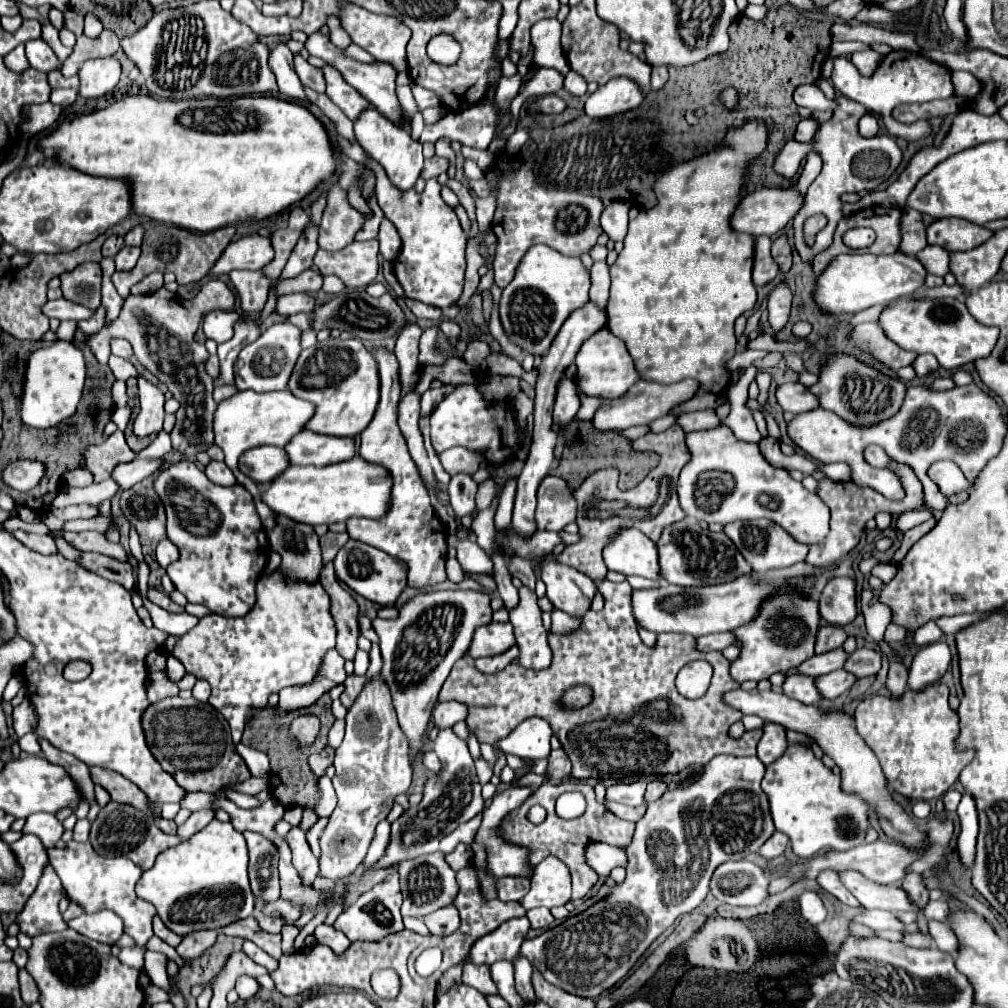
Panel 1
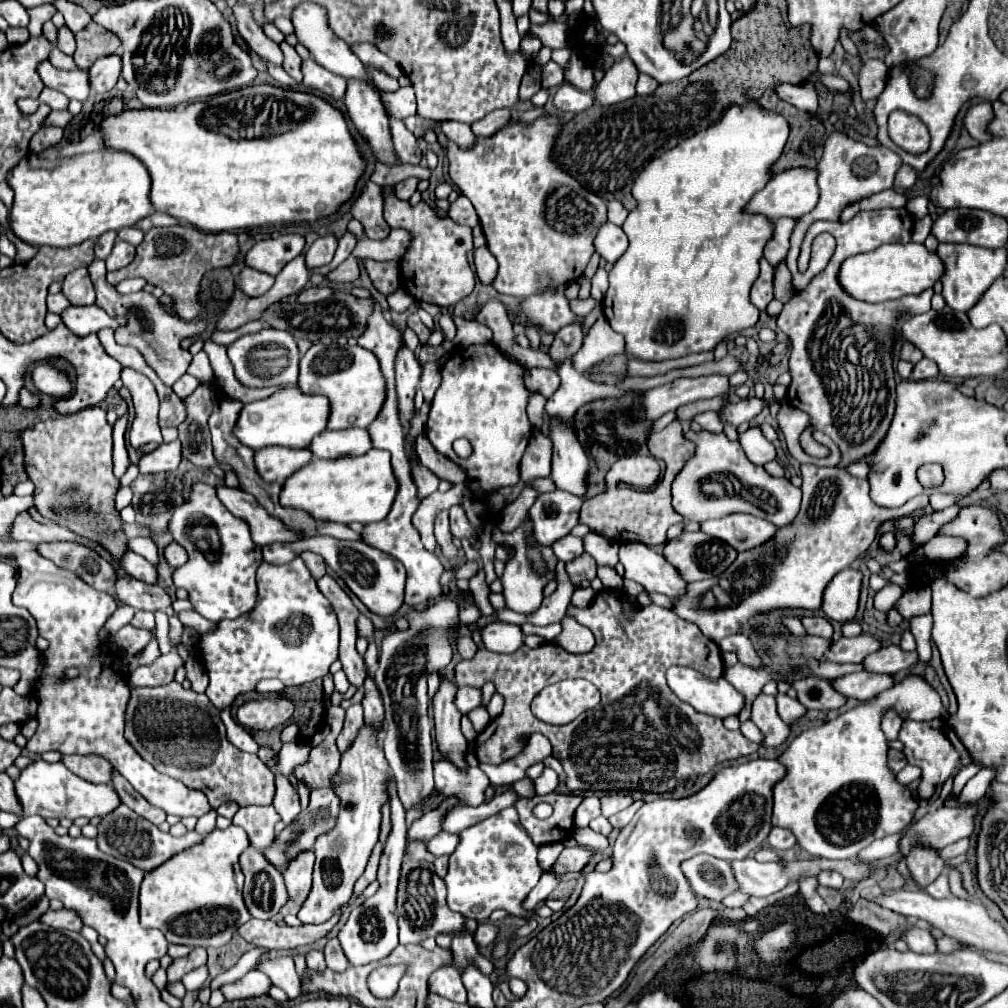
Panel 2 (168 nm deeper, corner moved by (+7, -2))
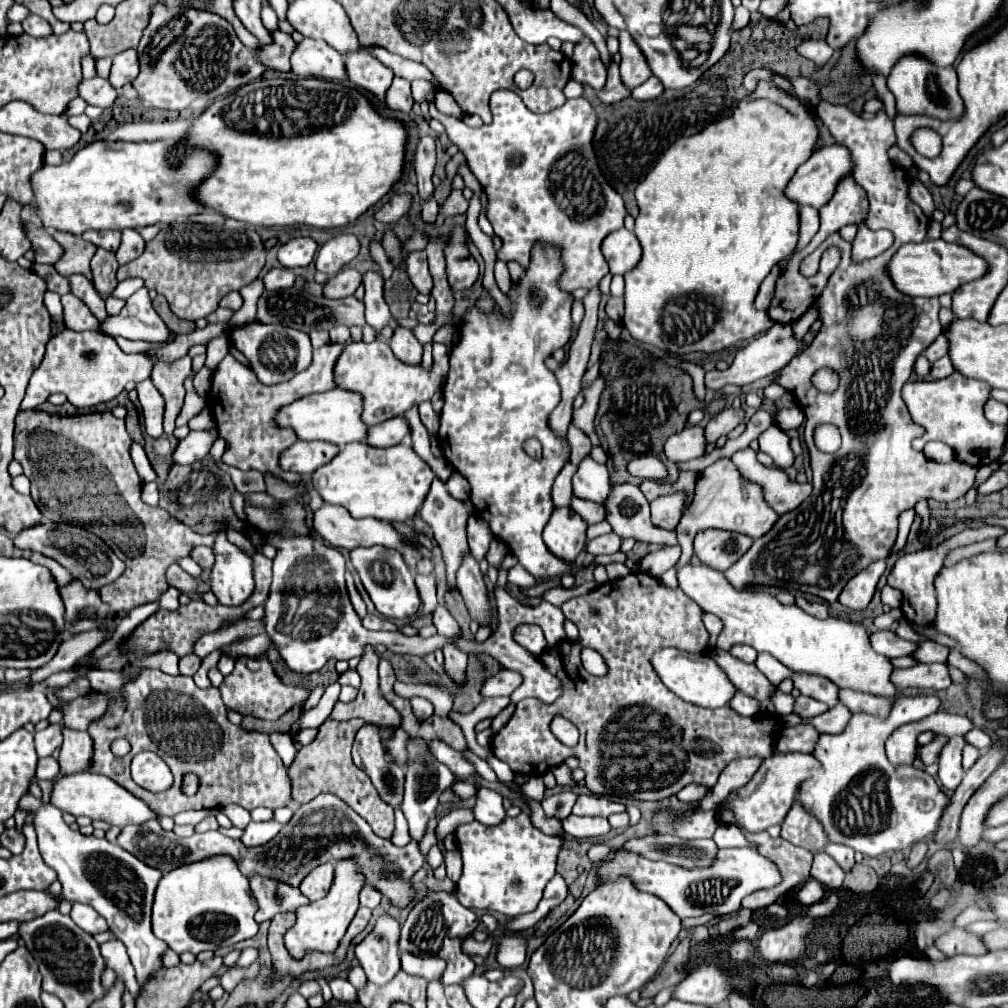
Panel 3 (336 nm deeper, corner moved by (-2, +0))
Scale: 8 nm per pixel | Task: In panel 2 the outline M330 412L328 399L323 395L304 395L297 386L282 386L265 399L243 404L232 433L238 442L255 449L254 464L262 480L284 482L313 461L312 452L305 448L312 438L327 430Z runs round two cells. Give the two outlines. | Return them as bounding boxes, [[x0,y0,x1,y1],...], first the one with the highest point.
[[232,386,330,449],[253,446,313,482]]

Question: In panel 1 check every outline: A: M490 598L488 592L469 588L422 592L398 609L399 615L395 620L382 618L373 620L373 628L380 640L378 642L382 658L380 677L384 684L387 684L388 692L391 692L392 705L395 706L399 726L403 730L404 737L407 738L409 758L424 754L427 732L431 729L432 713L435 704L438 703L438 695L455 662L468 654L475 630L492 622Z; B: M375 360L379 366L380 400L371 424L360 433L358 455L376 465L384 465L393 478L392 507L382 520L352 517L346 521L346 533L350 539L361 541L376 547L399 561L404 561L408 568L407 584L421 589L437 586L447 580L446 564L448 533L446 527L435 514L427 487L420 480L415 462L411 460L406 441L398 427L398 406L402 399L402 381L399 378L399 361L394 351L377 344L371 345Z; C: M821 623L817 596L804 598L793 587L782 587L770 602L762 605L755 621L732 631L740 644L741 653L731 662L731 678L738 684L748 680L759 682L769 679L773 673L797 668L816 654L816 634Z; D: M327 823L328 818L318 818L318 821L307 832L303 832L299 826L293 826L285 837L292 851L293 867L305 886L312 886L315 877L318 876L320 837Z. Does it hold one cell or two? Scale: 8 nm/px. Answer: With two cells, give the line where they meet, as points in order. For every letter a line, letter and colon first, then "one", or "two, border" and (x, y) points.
A: one
B: one
C: one
D: two, border (305, 832), (304, 837), (306, 841), (318, 857)

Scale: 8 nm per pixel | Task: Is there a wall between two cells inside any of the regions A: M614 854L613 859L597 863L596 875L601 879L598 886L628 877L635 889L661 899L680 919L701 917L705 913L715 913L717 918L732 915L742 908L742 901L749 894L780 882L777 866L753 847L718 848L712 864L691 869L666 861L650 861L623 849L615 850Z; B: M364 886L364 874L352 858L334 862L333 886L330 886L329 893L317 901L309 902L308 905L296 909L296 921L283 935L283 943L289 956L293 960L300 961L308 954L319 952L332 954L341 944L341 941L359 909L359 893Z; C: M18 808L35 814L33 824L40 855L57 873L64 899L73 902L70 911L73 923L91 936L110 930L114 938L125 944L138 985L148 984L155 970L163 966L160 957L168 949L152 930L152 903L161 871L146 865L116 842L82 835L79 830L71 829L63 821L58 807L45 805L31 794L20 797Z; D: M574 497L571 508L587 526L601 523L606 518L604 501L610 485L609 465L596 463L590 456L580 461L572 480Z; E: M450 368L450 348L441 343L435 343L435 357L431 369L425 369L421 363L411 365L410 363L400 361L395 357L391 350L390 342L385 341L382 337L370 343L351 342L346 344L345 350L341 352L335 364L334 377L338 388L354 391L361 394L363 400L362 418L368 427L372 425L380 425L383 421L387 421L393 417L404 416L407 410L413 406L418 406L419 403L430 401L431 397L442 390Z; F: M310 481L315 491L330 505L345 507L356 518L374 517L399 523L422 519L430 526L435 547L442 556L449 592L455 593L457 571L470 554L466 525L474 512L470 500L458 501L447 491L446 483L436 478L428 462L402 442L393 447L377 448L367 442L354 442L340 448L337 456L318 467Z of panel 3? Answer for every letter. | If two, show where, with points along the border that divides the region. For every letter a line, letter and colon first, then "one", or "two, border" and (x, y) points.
A: one
B: one
C: two, border (73, 903), (90, 904), (106, 920), (109, 929)
D: two, border (574, 496), (589, 500), (603, 504)
E: one
F: two, border (436, 478), (430, 484), (418, 512), (418, 517)

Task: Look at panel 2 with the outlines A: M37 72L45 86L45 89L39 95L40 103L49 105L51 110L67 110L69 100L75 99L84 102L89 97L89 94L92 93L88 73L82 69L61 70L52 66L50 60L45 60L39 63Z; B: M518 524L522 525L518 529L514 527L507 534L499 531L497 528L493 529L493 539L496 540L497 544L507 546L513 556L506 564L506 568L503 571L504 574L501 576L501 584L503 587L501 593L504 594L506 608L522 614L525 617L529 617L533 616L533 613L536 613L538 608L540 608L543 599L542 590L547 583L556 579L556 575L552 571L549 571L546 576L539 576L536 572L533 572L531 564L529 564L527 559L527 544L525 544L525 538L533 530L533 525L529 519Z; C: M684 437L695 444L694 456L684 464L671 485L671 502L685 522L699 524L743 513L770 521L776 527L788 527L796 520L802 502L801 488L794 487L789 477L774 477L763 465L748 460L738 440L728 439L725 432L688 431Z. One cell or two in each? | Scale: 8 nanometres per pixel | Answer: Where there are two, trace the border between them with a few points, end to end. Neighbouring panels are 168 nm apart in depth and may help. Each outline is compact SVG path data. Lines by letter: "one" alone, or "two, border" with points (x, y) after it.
A: two, border (45, 87), (60, 90), (69, 99)
B: one
C: one

